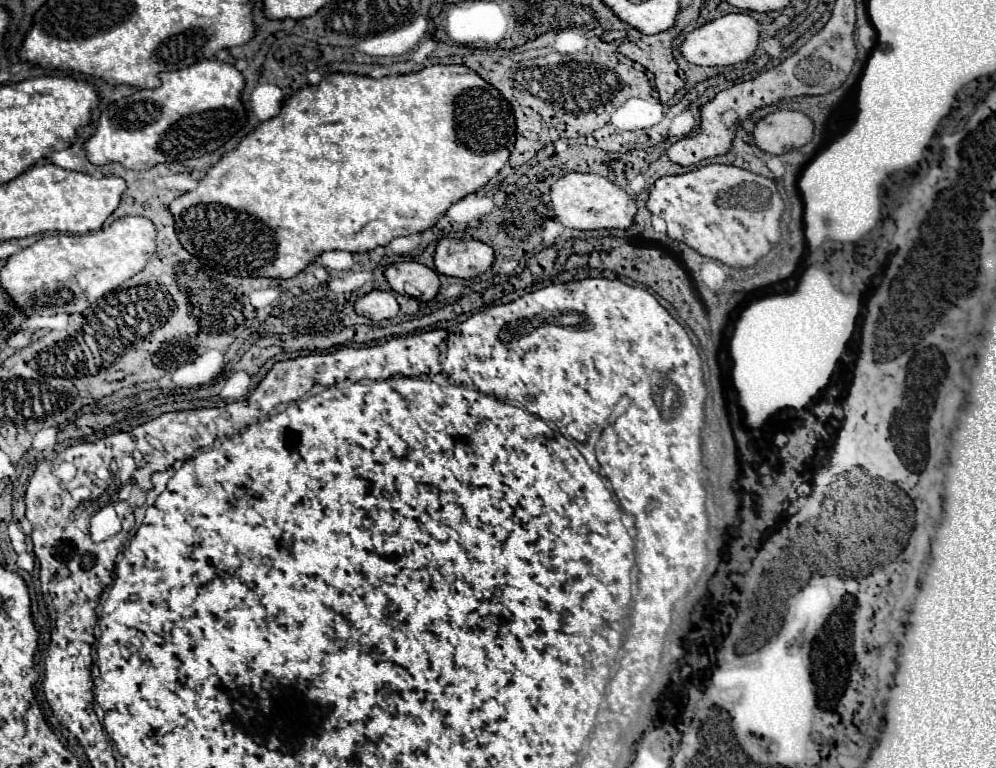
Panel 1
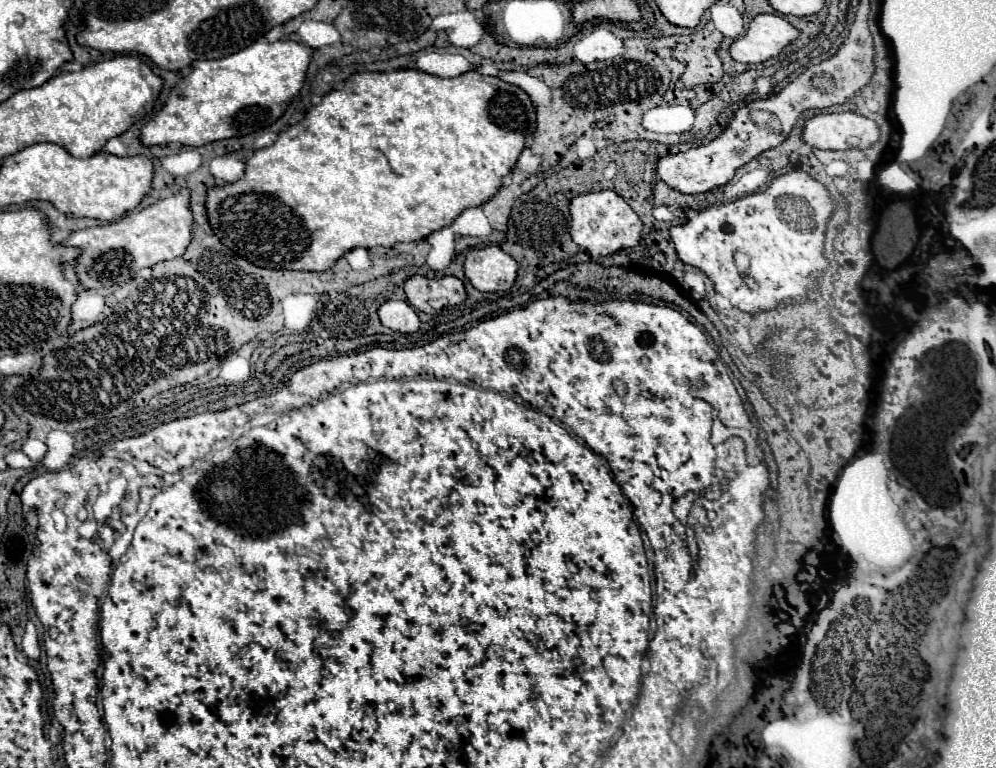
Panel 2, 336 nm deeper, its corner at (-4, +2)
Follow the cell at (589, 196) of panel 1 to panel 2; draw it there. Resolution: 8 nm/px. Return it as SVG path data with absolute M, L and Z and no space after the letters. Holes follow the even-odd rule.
M589 191L571 199L571 239L591 255L611 255L623 247L635 247L643 223L629 203L615 191Z

